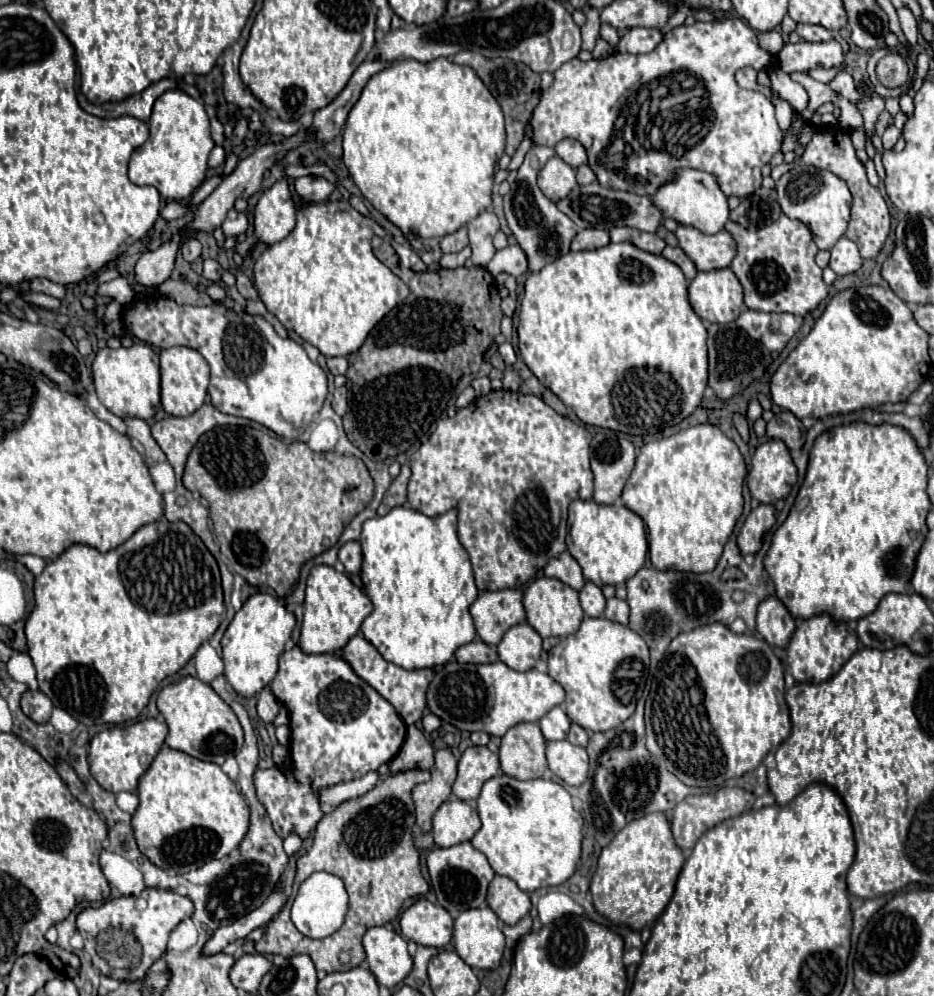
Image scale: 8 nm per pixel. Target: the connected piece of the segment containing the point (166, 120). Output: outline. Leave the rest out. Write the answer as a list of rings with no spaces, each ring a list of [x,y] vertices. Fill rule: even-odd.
[[[168,90],[154,102],[148,124],[150,138],[136,148],[130,158],[130,180],[138,186],[154,186],[166,200],[188,200],[190,194],[204,182],[208,154],[214,148],[210,118],[204,104],[182,90]]]

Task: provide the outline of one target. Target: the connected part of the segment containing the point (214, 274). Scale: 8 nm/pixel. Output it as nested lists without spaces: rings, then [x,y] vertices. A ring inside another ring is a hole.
[[[204,260],[204,272],[202,272],[202,276],[206,280],[210,280],[212,284],[216,284],[220,280],[220,276],[222,276],[220,264],[216,260]]]

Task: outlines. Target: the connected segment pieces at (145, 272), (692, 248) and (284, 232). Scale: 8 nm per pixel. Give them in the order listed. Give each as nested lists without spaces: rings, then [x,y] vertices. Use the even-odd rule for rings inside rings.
[[[174,236],[170,242],[162,244],[154,252],[152,250],[144,252],[136,262],[134,282],[154,288],[154,286],[160,286],[164,280],[168,280],[174,268],[178,248],[180,248],[180,236]]]
[[[680,224],[676,236],[680,248],[694,260],[698,270],[726,268],[736,256],[736,242],[726,230],[720,230],[716,234],[704,234],[698,228]]]
[[[286,180],[276,182],[264,190],[254,212],[256,236],[264,244],[276,244],[284,240],[296,224],[296,204],[292,200]]]

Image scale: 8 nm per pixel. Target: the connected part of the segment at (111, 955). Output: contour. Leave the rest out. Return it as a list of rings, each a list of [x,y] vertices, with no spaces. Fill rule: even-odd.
[[[146,888],[138,898],[122,896],[110,900],[98,908],[86,908],[78,914],[76,926],[84,936],[84,950],[96,948],[96,954],[108,964],[108,976],[140,980],[146,970],[164,954],[170,932],[194,912],[194,904],[188,896],[180,896],[174,890]]]

